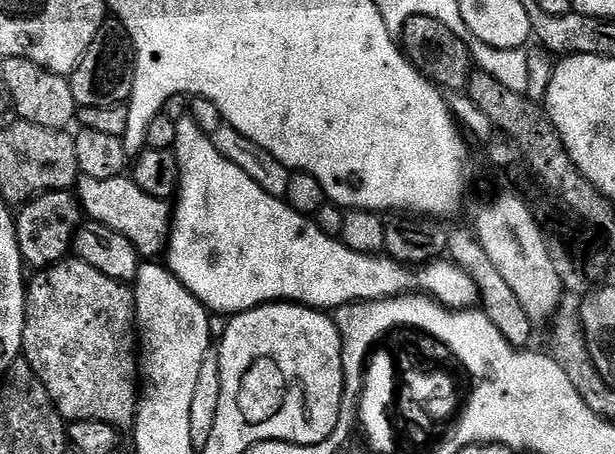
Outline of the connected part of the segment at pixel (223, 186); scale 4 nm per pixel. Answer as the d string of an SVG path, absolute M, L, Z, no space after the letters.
M188 118L178 119L176 125L177 129L175 130L175 138L173 139L171 151L177 158L179 180L177 182L175 203L171 208L171 227L169 229L169 242L167 245L167 257L169 256L169 260L167 259L167 267L173 276L179 278L179 282L183 282L183 286L189 293L210 313L229 312L228 314L236 314L248 312L250 308L260 308L263 304L272 304L274 302L292 302L303 304L306 308L336 310L343 307L344 304L355 304L366 300L389 300L392 296L404 296L406 294L424 294L436 300L443 307L454 310L469 310L478 303L474 283L463 274L461 268L448 259L438 258L428 264L420 265L416 271L413 271L406 267L406 265L400 264L398 260L390 260L384 254L379 256L359 254L355 250L348 248L347 245L342 244L338 237L323 234L323 230L319 230L319 226L313 223L310 217L296 212L293 207L285 203L282 197L267 194L267 190L255 186L255 182L251 182L251 178L247 178L247 174L243 174L243 170L239 170L239 166L235 166L235 162L227 162L227 158L223 158L223 154L219 154L219 150L215 150L212 139L210 139L206 132L199 130L199 126L195 126L193 120Z

